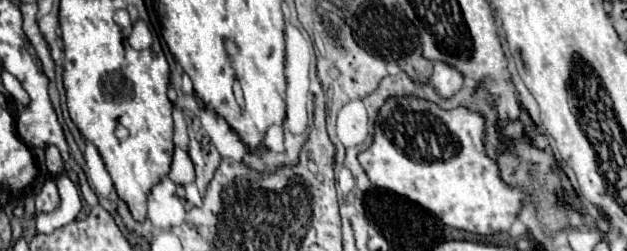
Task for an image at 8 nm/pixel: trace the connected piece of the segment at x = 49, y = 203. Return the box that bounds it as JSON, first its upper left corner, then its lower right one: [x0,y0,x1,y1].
[35,180,59,212]

